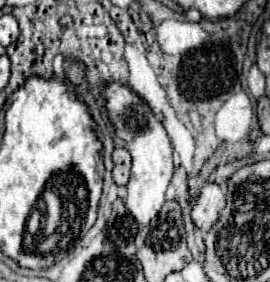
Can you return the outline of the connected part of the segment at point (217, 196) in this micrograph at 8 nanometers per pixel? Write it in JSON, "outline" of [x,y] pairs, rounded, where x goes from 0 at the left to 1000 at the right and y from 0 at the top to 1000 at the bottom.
{"outline":[[[763,645],[733,695],[704,695],[704,773],[748,823],[778,816],[830,738],[830,681],[800,645]]]}

